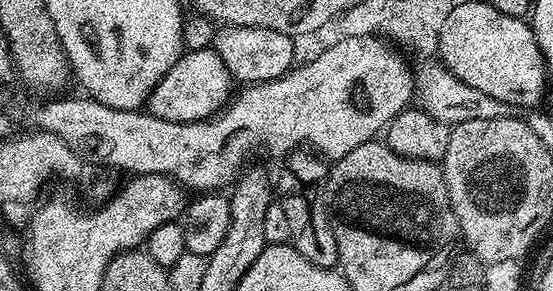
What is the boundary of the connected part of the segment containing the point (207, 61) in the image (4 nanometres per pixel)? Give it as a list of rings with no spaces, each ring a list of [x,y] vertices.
[[[197,48],[185,51],[178,62],[166,70],[164,77],[148,95],[146,110],[154,118],[162,118],[166,122],[198,122],[220,111],[233,92],[233,78],[226,70],[222,58],[218,58],[215,48]]]

